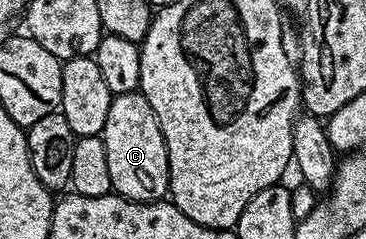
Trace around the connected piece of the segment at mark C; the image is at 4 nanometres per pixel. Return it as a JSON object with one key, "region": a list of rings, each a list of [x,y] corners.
{"region":[[[141,90],[111,98],[108,121],[101,133],[104,153],[108,153],[108,177],[115,195],[122,195],[137,203],[153,203],[167,198],[170,189],[168,153],[156,113],[144,98]]]}

